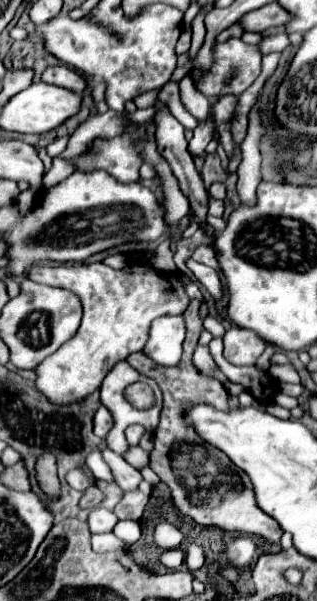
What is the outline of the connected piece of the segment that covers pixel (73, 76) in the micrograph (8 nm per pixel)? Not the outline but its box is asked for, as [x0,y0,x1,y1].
[41,65,85,93]

